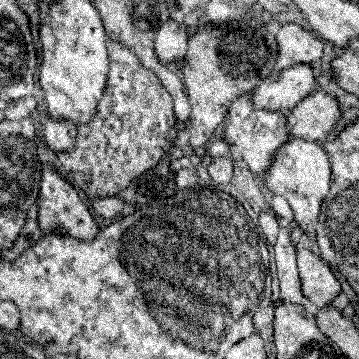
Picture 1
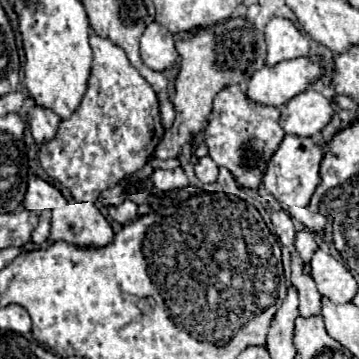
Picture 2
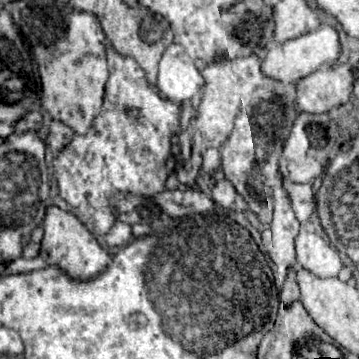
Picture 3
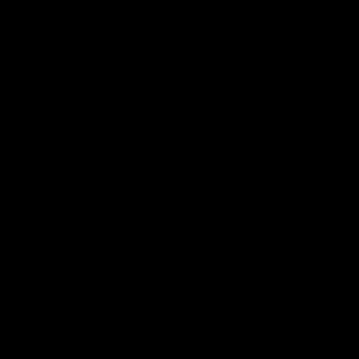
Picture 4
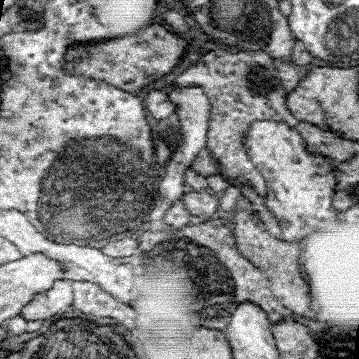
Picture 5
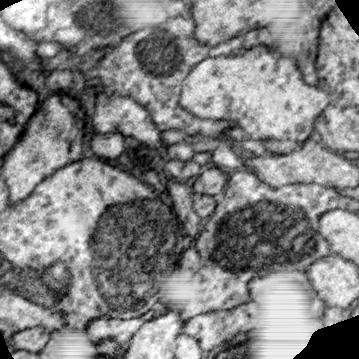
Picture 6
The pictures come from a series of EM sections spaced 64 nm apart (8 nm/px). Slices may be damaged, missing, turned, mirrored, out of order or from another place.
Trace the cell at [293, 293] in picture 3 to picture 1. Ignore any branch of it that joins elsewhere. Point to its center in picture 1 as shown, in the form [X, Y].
[286, 253]

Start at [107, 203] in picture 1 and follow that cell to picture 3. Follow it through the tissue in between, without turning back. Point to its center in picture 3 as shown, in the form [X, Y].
[121, 234]

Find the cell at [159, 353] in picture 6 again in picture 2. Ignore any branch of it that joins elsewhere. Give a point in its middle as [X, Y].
[351, 326]

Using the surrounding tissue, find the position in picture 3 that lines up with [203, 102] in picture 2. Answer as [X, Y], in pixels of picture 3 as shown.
[222, 124]

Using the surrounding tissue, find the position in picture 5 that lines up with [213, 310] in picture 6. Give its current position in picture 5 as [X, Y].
[106, 292]

